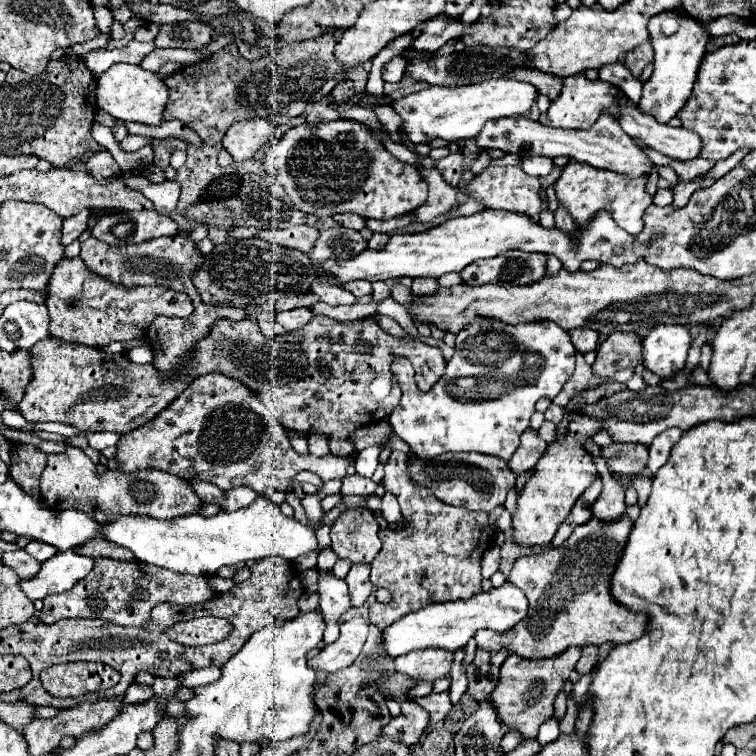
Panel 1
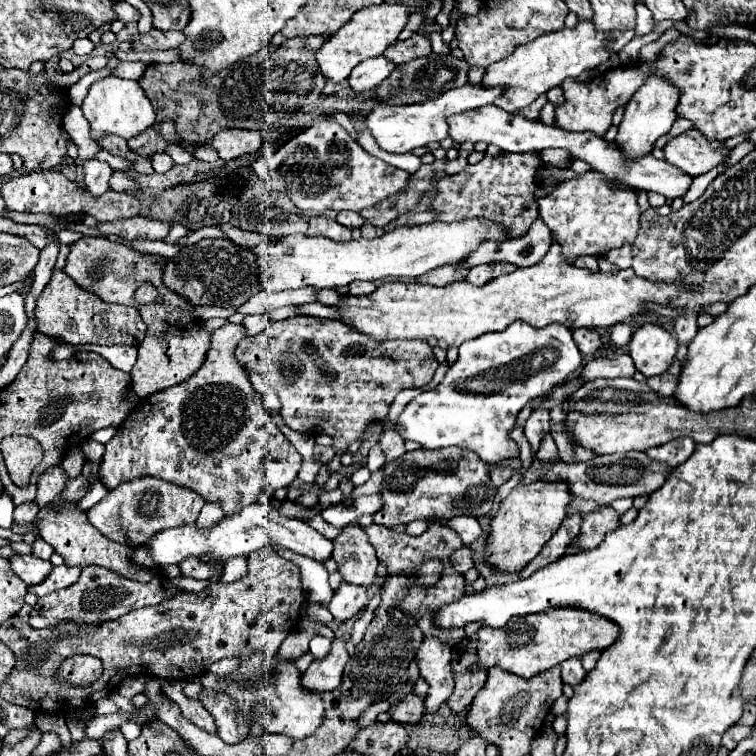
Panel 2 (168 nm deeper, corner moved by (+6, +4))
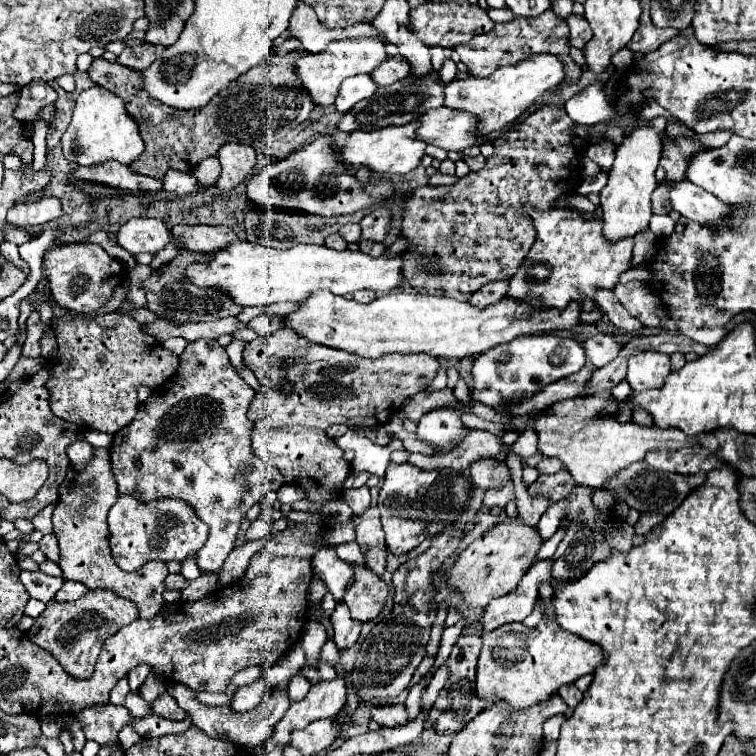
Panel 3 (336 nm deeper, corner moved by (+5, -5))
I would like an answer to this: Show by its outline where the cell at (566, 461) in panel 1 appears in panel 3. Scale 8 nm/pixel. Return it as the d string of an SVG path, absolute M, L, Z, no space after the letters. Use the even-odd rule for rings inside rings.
M517 517L505 519L501 525L493 525L479 539L475 539L465 551L461 551L451 569L447 571L447 575L443 577L443 581L447 581L447 585L453 591L463 595L465 607L483 609L491 599L507 595L513 589L517 589L517 583L531 567L533 557L541 545L543 541L539 539L535 527L521 525Z

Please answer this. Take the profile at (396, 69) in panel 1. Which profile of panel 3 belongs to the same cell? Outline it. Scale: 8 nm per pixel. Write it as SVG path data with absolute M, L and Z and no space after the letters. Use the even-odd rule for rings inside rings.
M355 75L341 83L339 95L335 99L335 109L347 113L355 103L369 99L377 89L377 83L369 75Z

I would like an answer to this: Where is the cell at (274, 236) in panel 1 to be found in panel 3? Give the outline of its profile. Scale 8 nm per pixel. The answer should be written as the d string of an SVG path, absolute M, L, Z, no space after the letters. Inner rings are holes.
M175 225L171 227L171 235L175 241L179 241L179 249L189 249L197 253L209 253L223 249L231 241L237 239L237 235L229 227L211 227L211 225L193 225L183 227Z

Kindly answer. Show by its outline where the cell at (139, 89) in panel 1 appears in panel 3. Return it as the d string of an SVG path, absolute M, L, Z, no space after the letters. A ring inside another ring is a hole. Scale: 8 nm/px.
M91 87L77 97L73 119L61 137L61 149L69 163L93 167L105 161L119 161L121 165L131 165L145 149L139 135L137 123L127 115L123 101L103 87Z

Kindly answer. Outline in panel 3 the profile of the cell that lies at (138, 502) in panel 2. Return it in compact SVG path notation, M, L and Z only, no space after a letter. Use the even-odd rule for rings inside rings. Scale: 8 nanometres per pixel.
M119 495L117 503L109 511L109 539L115 563L123 571L137 571L147 561L179 561L189 555L197 555L209 537L209 525L205 525L191 505L179 499L157 499L141 503L131 495Z

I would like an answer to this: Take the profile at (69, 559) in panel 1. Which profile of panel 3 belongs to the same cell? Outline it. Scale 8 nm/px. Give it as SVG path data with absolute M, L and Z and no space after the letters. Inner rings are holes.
M65 581L65 585L59 589L57 593L57 601L75 601L81 599L89 589L83 583L75 583L75 581Z

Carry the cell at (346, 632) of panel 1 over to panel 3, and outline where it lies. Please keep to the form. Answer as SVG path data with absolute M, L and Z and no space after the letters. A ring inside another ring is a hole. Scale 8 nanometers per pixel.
M337 673L333 681L321 681L311 687L303 701L291 703L285 717L275 725L271 737L275 743L287 747L289 737L297 729L305 729L305 725L317 719L335 717L347 703L343 673Z

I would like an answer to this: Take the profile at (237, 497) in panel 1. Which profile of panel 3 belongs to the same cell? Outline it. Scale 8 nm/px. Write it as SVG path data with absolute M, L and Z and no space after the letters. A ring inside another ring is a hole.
M189 557L185 561L185 565L181 567L181 575L187 579L187 581L193 581L199 577L199 567L195 565L195 557Z

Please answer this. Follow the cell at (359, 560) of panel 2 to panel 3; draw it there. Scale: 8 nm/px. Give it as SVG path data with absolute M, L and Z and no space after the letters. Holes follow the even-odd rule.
M353 565L353 569L355 569L355 583L347 589L345 605L349 607L351 617L355 621L371 623L385 607L389 585L363 565Z

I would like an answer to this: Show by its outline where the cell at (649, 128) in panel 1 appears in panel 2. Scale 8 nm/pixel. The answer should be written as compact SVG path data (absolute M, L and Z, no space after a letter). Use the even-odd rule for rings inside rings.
M694 128L686 130L680 136L674 136L662 150L672 166L690 176L706 174L728 156L728 150L722 150L722 144L708 142Z

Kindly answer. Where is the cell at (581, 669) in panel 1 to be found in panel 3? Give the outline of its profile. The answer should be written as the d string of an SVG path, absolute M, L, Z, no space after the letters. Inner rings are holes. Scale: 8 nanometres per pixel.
M569 683L569 685L563 685L561 689L559 689L559 695L561 695L561 699L569 705L569 707L575 707L575 705L579 705L581 703L581 697L583 697L583 693L573 685L573 683Z

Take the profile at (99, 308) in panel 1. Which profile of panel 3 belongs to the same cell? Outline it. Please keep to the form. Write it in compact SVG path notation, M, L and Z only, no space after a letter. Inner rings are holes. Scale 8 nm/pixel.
M53 303L53 329L57 331L57 345L59 345L59 355L57 355L57 367L49 367L51 377L47 379L47 389L49 389L49 407L53 413L69 423L97 429L101 433L115 435L119 429L129 425L137 413L137 387L159 387L165 383L173 373L177 371L179 357L165 349L155 337L147 335L141 331L139 323L127 315L119 313L107 313L99 317L73 317L67 309L61 309Z

